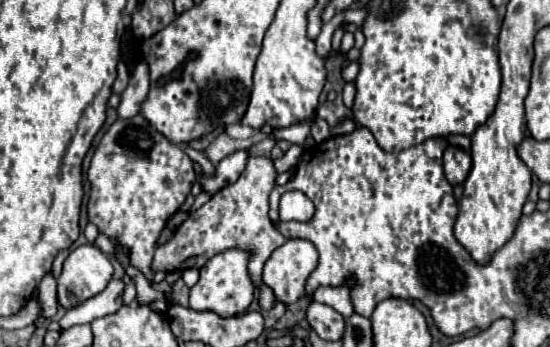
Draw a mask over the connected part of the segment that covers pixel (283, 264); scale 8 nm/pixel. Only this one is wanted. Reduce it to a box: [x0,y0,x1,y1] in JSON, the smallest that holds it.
[263,239,319,303]

